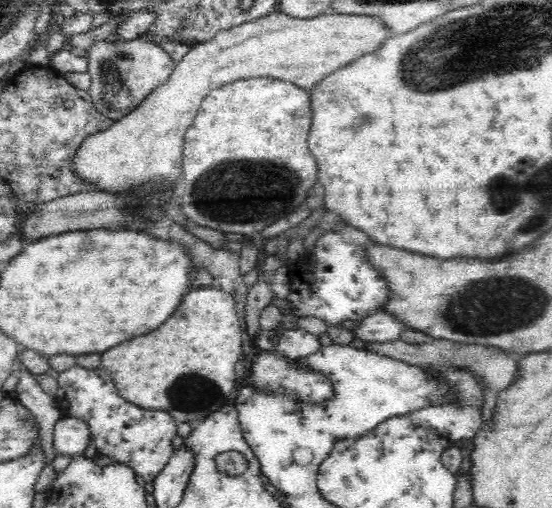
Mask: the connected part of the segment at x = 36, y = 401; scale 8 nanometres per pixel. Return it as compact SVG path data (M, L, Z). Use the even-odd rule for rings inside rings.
M16 356L16 372L19 375L19 387L16 392L21 405L24 405L34 417L39 429L39 444L45 453L45 466L51 464L59 454L53 447L53 427L64 415L53 396L37 387L36 378L27 366Z

